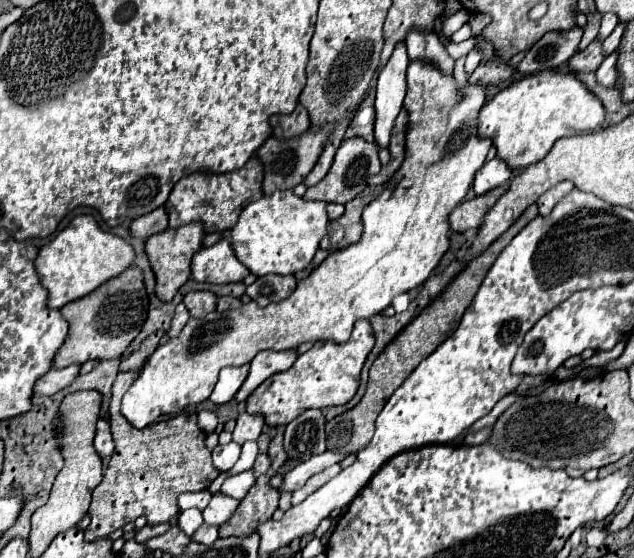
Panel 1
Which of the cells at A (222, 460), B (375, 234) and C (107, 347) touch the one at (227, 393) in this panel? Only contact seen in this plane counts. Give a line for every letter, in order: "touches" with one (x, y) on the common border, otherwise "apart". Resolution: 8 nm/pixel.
A: apart
B: touches (220, 371)
C: apart

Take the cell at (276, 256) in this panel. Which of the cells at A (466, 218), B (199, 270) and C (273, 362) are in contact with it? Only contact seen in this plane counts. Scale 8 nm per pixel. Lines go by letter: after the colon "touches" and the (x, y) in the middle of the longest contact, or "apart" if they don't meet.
A: apart
B: touches (236, 257)
C: apart

